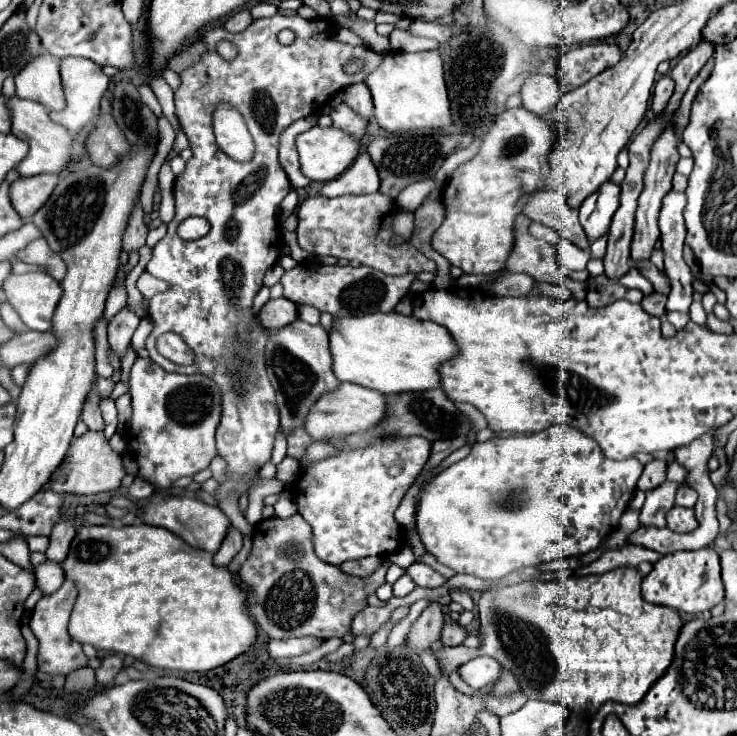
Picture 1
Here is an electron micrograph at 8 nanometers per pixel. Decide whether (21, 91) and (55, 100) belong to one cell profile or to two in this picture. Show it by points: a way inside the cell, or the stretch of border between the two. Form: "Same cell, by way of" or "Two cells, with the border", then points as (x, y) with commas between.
Same cell, by way of (38, 90)

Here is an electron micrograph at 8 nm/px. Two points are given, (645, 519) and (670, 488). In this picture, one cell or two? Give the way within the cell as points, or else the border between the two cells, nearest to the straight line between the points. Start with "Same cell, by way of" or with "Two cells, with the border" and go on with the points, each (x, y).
Same cell, by way of (647, 510)

